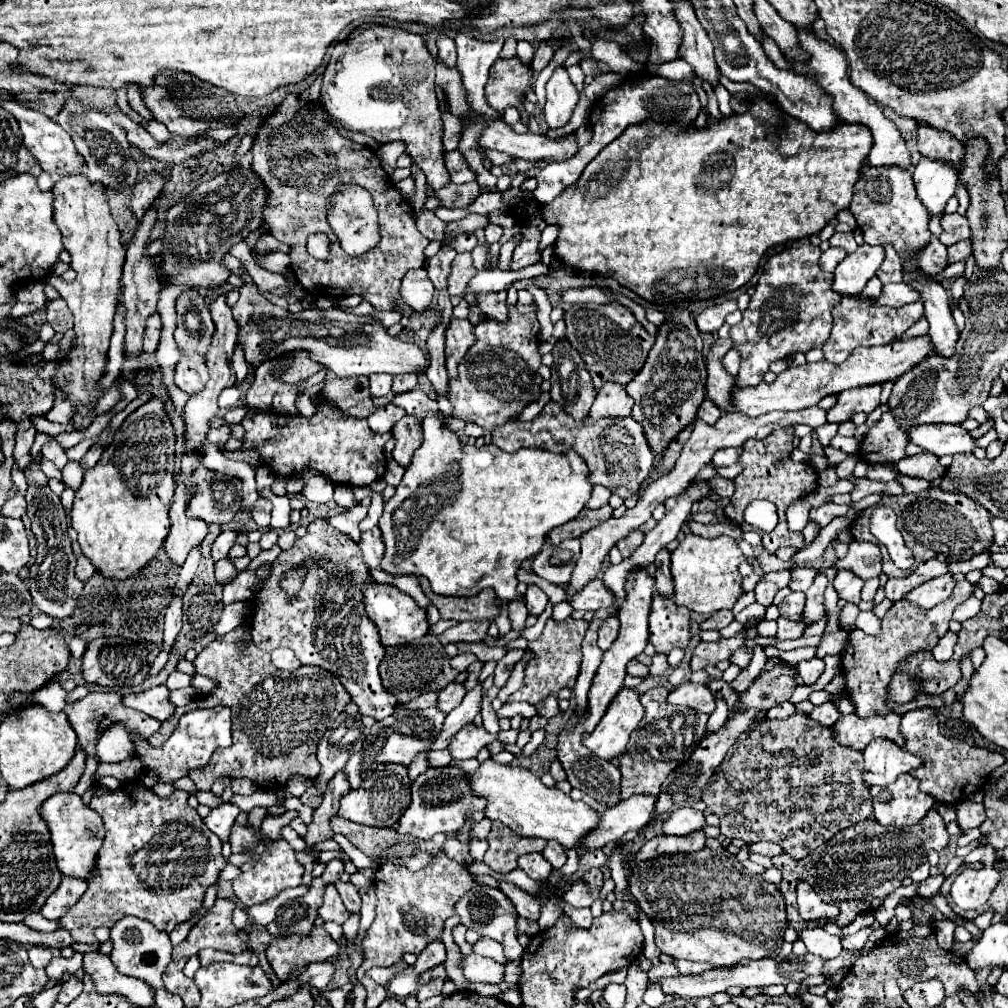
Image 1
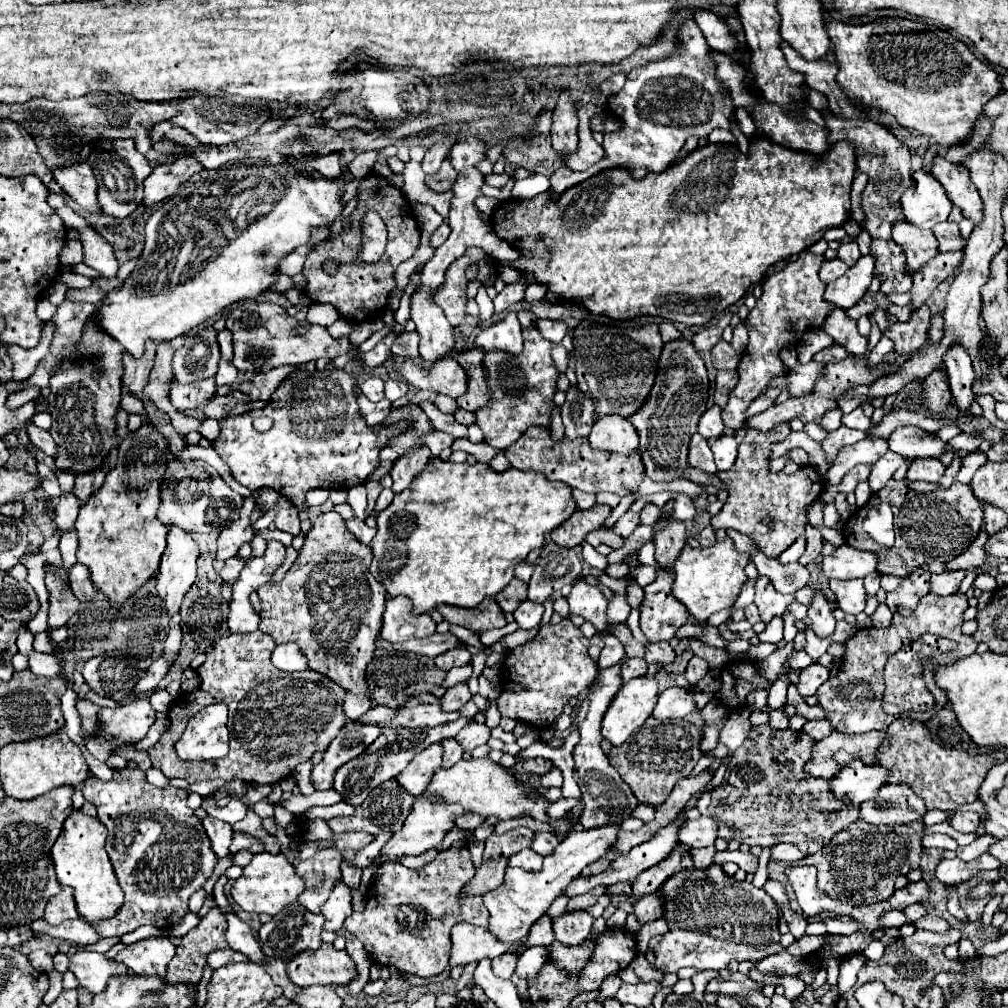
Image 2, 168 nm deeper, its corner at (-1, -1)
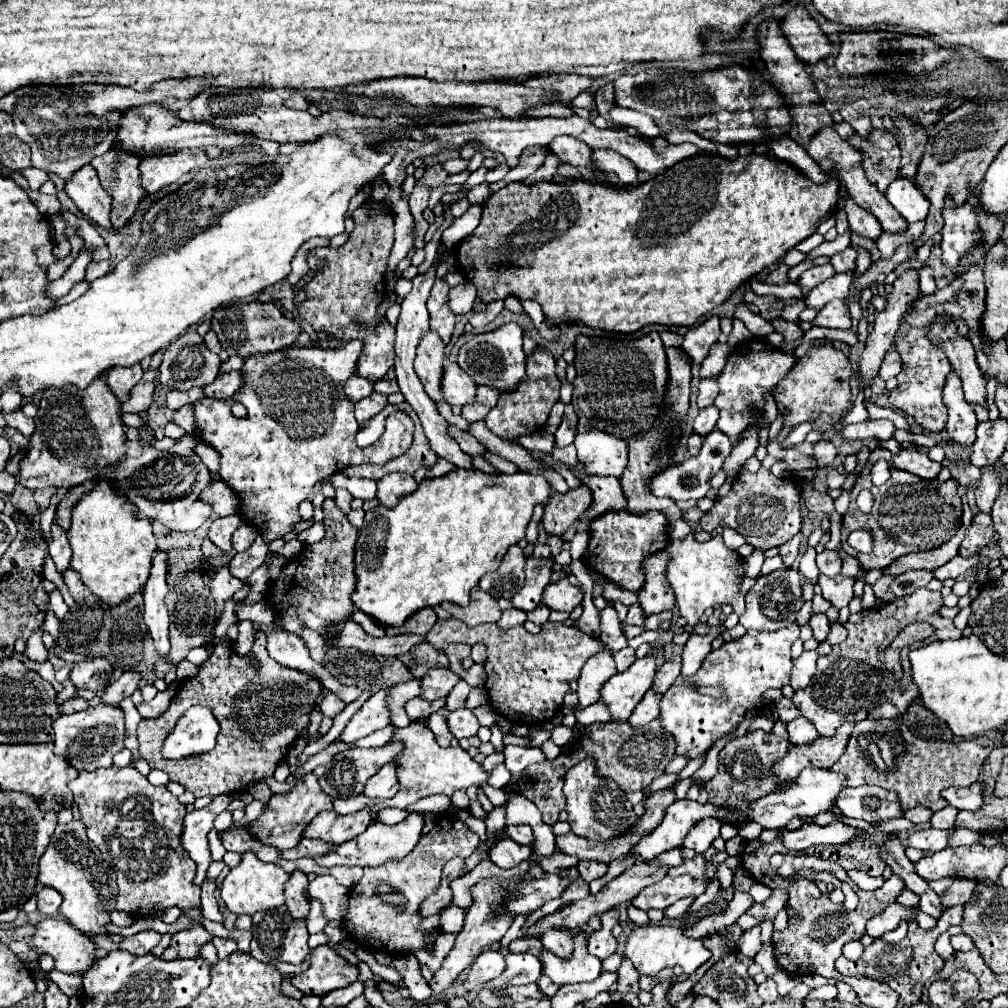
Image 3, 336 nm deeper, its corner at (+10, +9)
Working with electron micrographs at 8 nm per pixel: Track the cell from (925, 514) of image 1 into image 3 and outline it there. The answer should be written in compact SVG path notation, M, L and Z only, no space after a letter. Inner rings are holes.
M878 450L878 454L870 452L868 464L864 466L860 478L866 478L866 484L860 486L860 480L856 480L854 488L852 488L852 502L848 512L842 518L842 548L856 556L860 560L860 566L866 570L872 568L886 568L888 564L892 564L896 558L910 554L910 552L922 552L922 550L932 550L940 544L944 544L946 540L950 540L958 528L960 528L960 520L962 520L962 500L958 496L958 482L954 478L946 480L946 482L936 482L936 480L920 480L918 476L912 476L910 472L900 472L898 468L890 468L892 476L884 486L874 486L870 482L870 468L872 468L872 458L884 458L890 464L892 454L888 450ZM858 488L868 488L874 490L874 496L878 496L878 504L874 504L874 510L870 512L870 516L864 516L862 512L858 512L856 508L856 496L858 496ZM888 520L888 540L880 540L880 546L876 546L878 550L874 550L872 554L856 554L848 544L846 538L852 530L862 528L862 530L872 530L874 526L884 526Z

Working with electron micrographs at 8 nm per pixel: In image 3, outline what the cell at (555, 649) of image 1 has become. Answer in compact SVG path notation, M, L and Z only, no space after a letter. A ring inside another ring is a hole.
M454 616L438 620L426 634L426 640L438 650L444 650L452 642L464 642L470 646L484 642L488 650L486 690L492 708L496 708L510 722L530 726L544 724L560 712L564 694L568 692L568 682L580 676L584 662L602 646L596 636L584 634L576 626L568 628L562 622L546 622L538 634L530 634L524 630L524 626L514 626L500 632L496 622L466 626Z

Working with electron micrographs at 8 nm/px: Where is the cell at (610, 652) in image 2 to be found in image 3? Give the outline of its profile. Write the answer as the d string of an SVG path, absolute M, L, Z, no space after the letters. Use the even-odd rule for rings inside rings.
M602 646L602 650L598 652L598 656L592 656L586 660L586 664L582 666L580 678L578 678L578 706L576 710L582 710L594 702L600 700L600 688L602 684L616 674L616 664L612 658L612 652Z

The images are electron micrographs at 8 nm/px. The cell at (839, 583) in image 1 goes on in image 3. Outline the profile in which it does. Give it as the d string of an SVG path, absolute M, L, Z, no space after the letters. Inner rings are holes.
M820 574L820 578L818 578L818 586L822 590L822 596L828 602L832 602L836 608L844 608L850 604L850 600L854 596L854 590L852 590L854 582L856 582L856 578L842 576L842 574L838 574L834 578Z

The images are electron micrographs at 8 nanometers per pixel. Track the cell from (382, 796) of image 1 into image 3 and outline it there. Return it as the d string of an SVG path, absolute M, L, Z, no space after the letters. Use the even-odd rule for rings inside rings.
M368 808L354 814L346 814L346 816L338 816L336 812L330 812L330 810L320 812L320 816L316 816L312 824L308 824L308 828L304 830L304 836L322 838L332 844L342 844L362 834L364 828L368 828L370 818L372 818L372 812Z

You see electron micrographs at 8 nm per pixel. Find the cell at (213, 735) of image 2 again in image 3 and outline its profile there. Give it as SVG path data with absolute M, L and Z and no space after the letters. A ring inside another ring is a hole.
M192 706L184 712L172 734L164 740L162 754L166 758L186 758L208 752L214 748L218 734L220 726L212 708Z

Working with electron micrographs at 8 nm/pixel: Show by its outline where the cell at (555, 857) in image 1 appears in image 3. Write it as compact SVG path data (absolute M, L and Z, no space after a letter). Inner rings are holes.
M518 824L518 826L508 826L508 836L512 840L516 840L518 844L526 844L526 846L532 846L534 844L534 832L528 824Z

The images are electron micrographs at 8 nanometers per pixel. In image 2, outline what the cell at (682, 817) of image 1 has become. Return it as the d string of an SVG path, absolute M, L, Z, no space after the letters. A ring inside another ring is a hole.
M709 816L687 820L679 830L679 842L687 848L707 848L717 840L717 822Z

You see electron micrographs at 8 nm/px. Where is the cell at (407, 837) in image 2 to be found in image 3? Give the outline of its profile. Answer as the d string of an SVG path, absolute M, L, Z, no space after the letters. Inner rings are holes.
M420 812L408 814L408 818L404 818L402 822L394 824L394 826L384 826L384 824L372 822L366 828L366 832L356 836L356 840L348 840L344 844L336 846L332 852L316 858L316 862L320 866L332 868L332 866L378 866L388 860L402 860L418 844L420 836L422 836L422 828L424 828L424 816Z

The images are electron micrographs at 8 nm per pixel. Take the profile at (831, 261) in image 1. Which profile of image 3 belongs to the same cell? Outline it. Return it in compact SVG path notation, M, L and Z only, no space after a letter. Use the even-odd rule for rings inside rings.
M820 264L820 266L812 266L808 268L802 276L800 276L800 282L806 286L806 288L814 288L816 284L820 284L822 280L830 278L834 272L834 268L830 264Z

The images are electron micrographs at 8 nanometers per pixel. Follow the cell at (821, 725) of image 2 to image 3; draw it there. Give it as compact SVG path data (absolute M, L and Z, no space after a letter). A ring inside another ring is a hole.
M800 716L792 722L788 722L788 736L790 736L792 744L806 744L806 742L814 742L818 732L810 720L804 720Z

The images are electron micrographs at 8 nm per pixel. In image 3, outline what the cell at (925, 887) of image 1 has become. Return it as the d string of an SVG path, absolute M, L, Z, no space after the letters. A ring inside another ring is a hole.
M890 876L882 888L874 892L860 890L850 878L848 884L858 894L858 908L854 912L846 912L842 906L834 906L828 896L818 892L818 886L806 878L798 878L790 886L790 898L788 906L800 912L800 918L790 918L788 928L782 932L772 934L774 942L774 956L776 962L790 974L802 976L802 974L820 974L827 979L838 978L838 971L835 966L836 958L842 954L842 946L848 940L860 940L866 934L866 922L884 912L884 908L892 902L896 902L896 896L904 890L904 882L898 876Z

